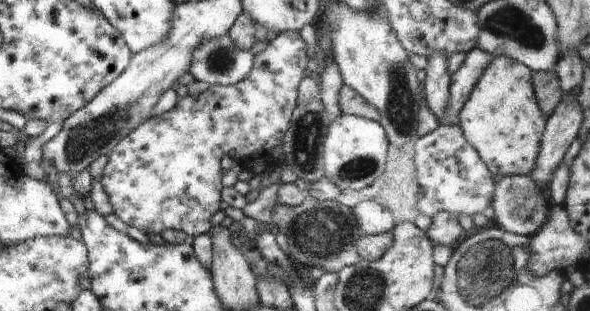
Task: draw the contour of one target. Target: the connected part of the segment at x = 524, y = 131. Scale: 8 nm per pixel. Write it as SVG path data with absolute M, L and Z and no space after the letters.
M496 55L459 112L464 138L493 175L529 175L536 166L547 119L538 108L532 76L528 66L509 56Z

